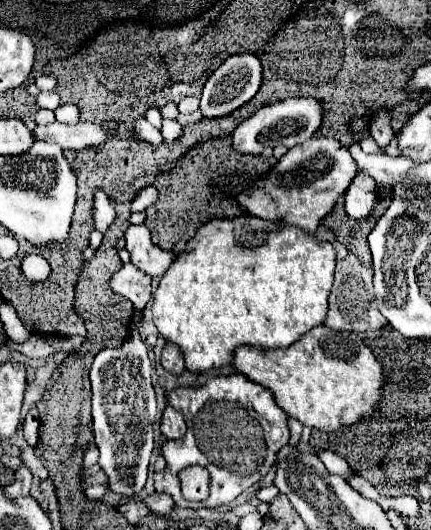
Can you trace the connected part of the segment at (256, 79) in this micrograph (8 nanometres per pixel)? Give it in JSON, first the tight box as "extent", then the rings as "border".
{"extent":[200,54,262,118],"border":[[[234,54],[220,64],[220,68],[206,80],[202,96],[200,96],[200,110],[206,118],[220,118],[230,114],[232,110],[244,106],[254,98],[262,82],[262,66],[254,54]]]}

